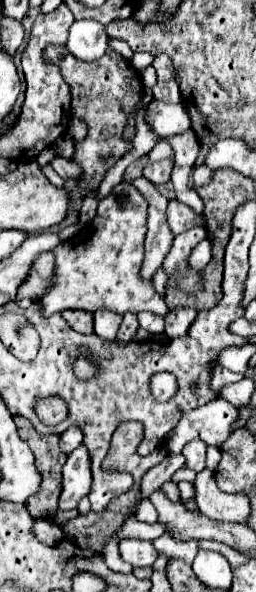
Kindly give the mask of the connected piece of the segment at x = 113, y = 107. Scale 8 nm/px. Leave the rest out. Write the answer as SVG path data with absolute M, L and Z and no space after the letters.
M49 46L47 60L63 68L63 78L71 86L71 94L73 94L71 114L75 118L85 120L89 126L85 140L75 144L75 162L85 172L85 178L79 180L79 188L83 190L83 194L87 194L89 188L95 190L99 188L107 170L115 166L133 146L131 140L123 138L123 132L129 114L137 108L143 94L141 74L131 66L129 60L125 60L121 54L113 50L109 50L107 56L103 56L99 62L81 62L75 56L71 56L67 48Z

